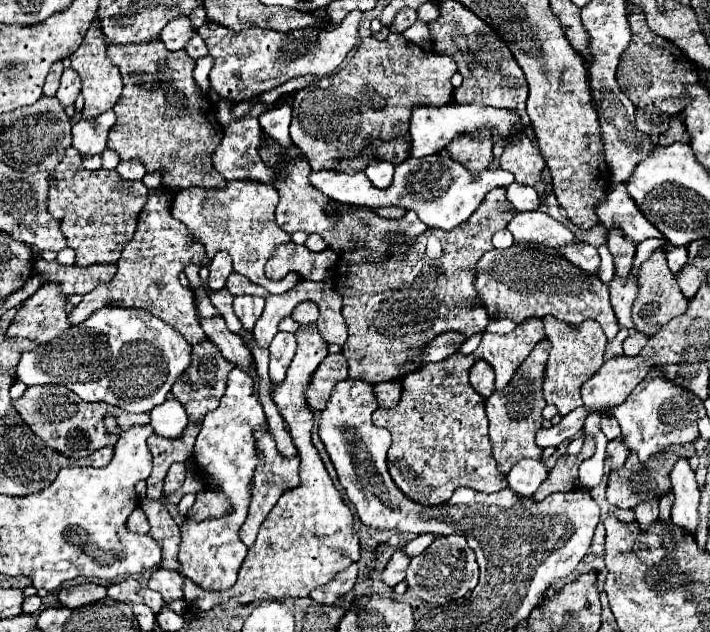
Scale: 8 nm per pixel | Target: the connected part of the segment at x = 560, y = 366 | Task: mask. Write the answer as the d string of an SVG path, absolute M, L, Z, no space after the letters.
M545 316L543 324L545 324L545 334L553 344L547 370L545 370L543 396L547 404L555 404L559 408L559 414L569 414L571 410L583 406L581 386L587 378L591 378L603 366L607 338L603 330L599 330L599 324L595 320L585 320L579 326L569 326L569 324L559 322L557 318Z

